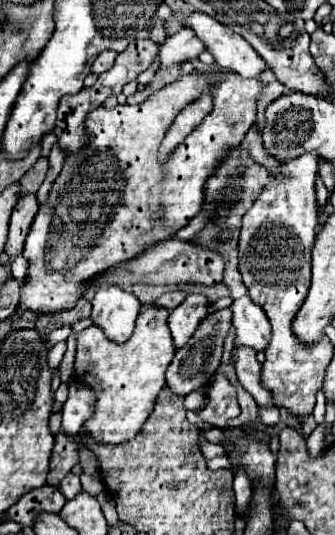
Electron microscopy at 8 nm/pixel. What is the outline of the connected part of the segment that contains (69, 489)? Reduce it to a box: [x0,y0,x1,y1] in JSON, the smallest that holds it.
[57,474,81,500]

